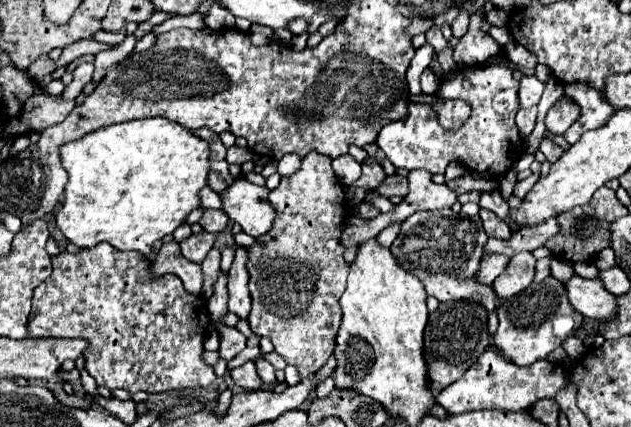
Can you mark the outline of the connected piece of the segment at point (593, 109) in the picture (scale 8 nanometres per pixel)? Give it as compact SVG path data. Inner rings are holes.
M567 83L565 95L573 97L573 101L581 107L579 121L575 125L571 125L571 129L567 129L567 133L565 133L565 141L571 145L577 143L585 131L605 125L609 121L609 117L613 115L611 105L601 101L601 91L595 91L587 83L573 83L573 85Z

